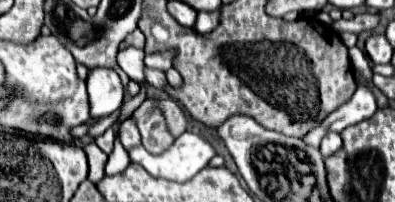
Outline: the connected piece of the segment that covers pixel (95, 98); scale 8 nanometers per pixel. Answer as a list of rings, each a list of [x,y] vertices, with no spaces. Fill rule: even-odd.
[[[94,68],[86,78],[90,116],[104,118],[122,106],[124,86],[120,76],[112,68]]]

